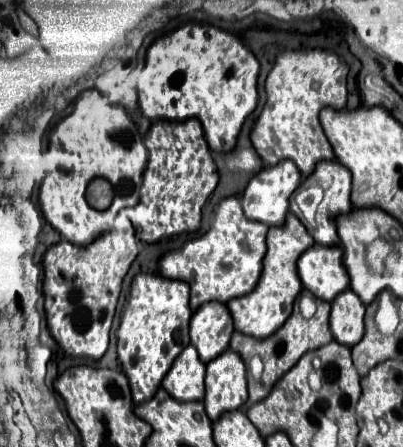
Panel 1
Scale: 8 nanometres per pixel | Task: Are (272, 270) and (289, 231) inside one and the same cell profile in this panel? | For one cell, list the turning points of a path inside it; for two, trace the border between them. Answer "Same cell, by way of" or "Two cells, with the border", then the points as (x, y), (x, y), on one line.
Same cell, by way of (267, 268), (286, 248)

